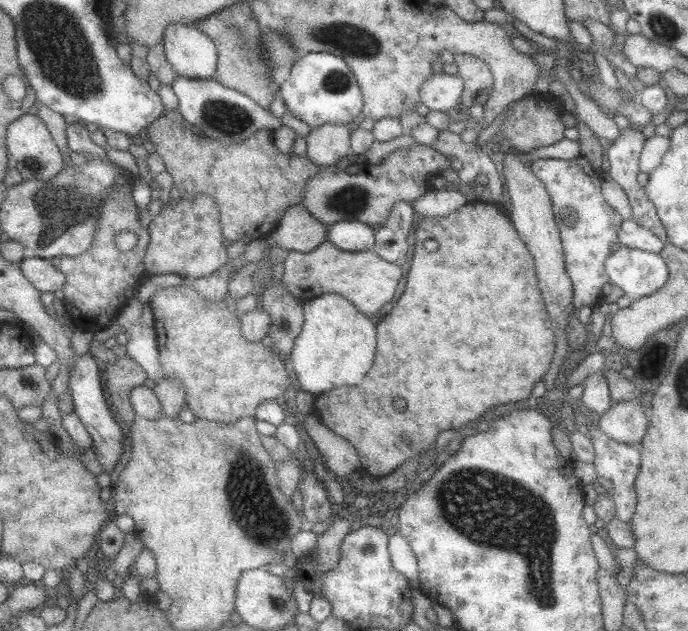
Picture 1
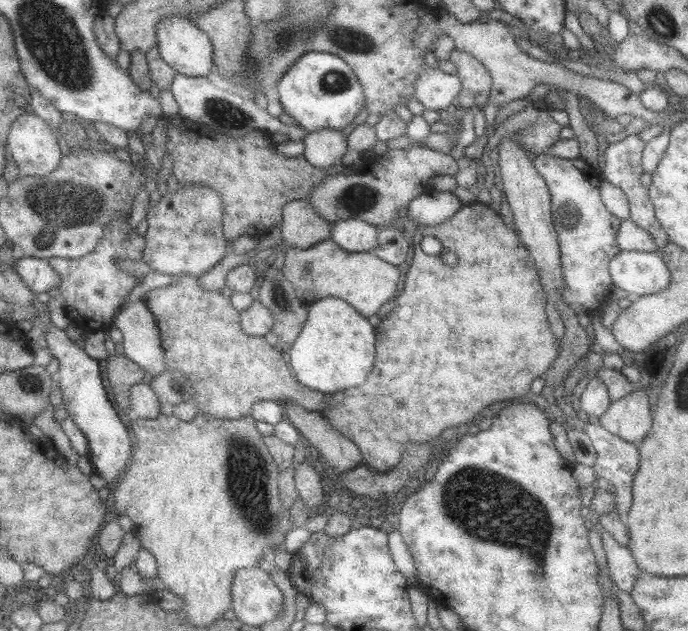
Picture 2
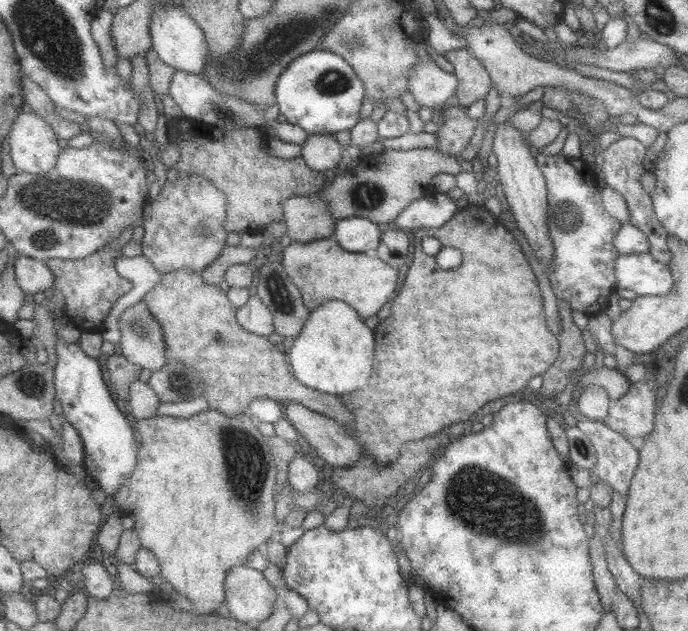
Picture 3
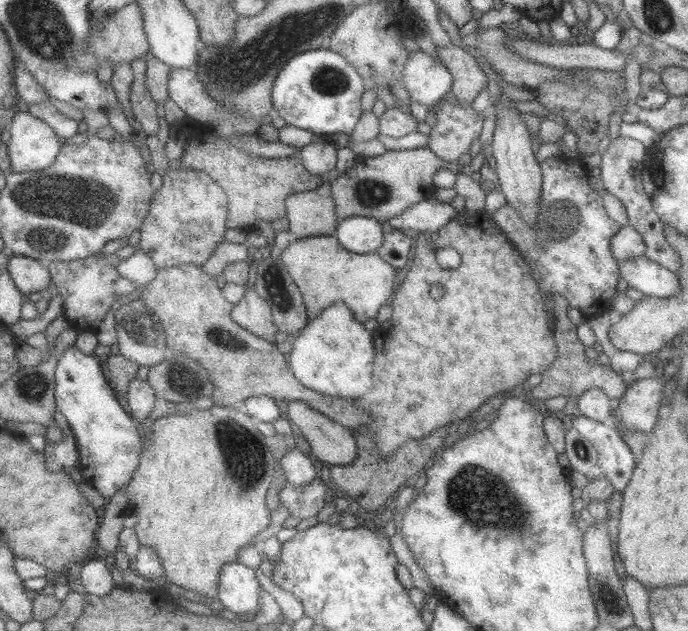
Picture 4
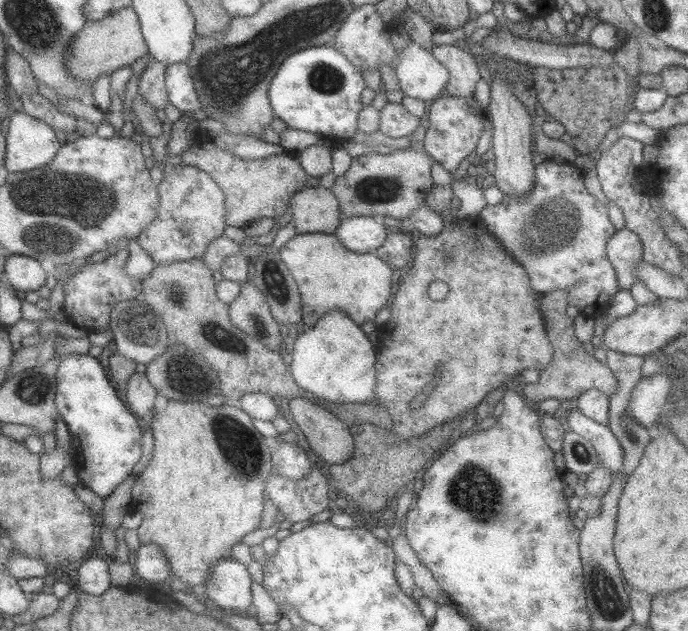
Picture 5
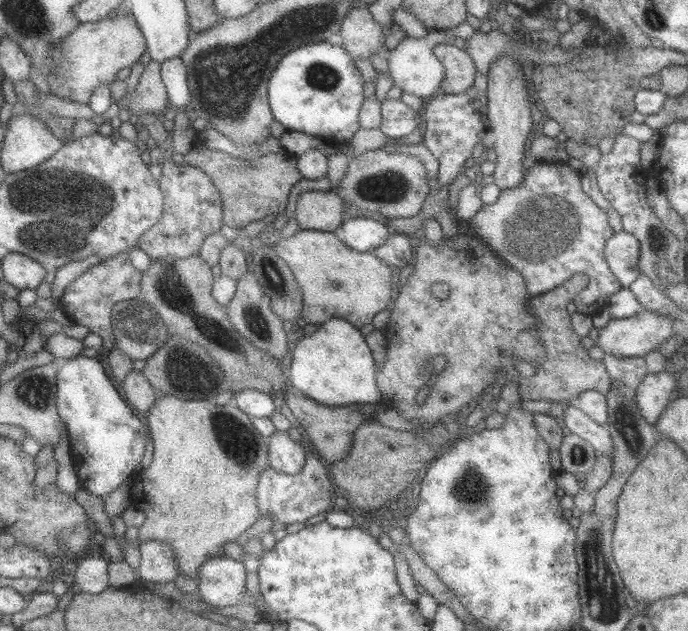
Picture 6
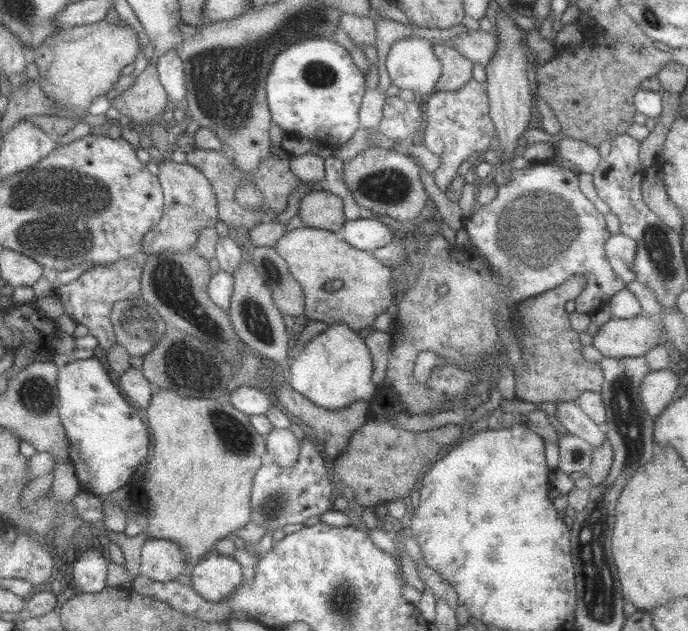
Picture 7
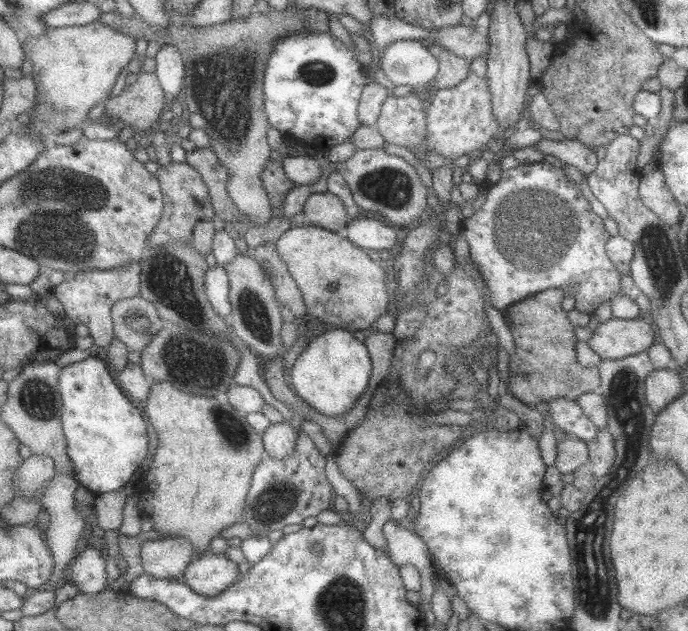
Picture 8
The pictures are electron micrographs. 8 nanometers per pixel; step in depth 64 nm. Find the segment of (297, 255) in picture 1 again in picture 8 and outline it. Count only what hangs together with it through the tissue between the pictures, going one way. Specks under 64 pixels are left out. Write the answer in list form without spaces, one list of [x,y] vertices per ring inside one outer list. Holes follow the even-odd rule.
[[[306,223],[302,227],[292,227],[277,242],[277,245],[288,262],[291,273],[303,290],[309,306],[309,314],[317,317],[324,324],[355,332],[374,326],[374,322],[382,314],[387,313],[388,292],[386,292],[386,280],[384,280],[386,270],[374,262],[368,250],[360,248],[353,240],[340,236],[337,231]]]

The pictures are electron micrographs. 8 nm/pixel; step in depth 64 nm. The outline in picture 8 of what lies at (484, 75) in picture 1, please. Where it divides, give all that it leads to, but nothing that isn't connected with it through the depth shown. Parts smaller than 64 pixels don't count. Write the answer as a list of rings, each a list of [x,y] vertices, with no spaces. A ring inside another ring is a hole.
[[[427,44],[428,50],[438,59],[438,74],[429,82],[430,89],[451,89],[467,77],[470,59],[446,50],[442,45]]]

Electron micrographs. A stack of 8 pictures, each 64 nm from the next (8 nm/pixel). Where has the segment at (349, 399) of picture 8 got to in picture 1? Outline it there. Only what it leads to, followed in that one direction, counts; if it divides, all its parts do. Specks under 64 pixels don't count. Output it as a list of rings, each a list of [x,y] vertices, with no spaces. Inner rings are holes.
[[[325,294],[305,301],[307,321],[291,358],[297,383],[318,396],[342,386],[358,386],[374,368],[374,322],[353,300]]]

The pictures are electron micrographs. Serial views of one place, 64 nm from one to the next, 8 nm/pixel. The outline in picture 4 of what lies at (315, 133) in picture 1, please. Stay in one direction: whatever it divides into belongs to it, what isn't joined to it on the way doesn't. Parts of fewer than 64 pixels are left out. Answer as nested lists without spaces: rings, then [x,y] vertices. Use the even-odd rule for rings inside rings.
[[[321,140],[306,146],[299,154],[305,161],[306,168],[314,174],[326,174],[330,170],[336,170],[338,166],[338,145],[333,141]]]

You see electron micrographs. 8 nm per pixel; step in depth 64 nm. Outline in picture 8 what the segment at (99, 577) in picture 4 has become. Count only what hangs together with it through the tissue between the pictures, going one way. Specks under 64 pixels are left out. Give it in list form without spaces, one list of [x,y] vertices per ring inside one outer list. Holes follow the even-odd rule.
[[[90,546],[76,558],[70,574],[69,580],[84,593],[100,594],[109,585],[108,560],[101,549],[94,546]]]

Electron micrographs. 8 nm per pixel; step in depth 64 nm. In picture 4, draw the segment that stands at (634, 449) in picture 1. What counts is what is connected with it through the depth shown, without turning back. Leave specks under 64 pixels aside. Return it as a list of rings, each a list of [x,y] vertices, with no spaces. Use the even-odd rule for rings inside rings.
[[[582,414],[570,418],[568,424],[593,442],[593,447],[599,454],[597,471],[614,485],[615,491],[623,493],[632,478],[636,464],[631,448],[628,448],[614,426]]]

